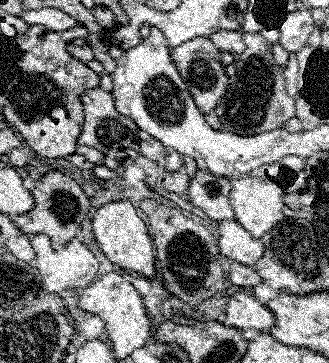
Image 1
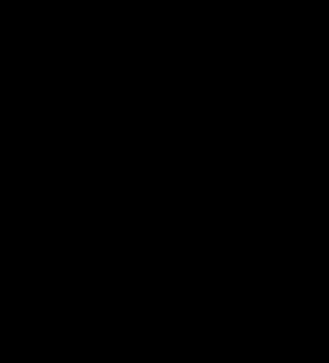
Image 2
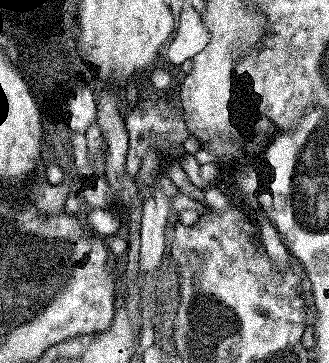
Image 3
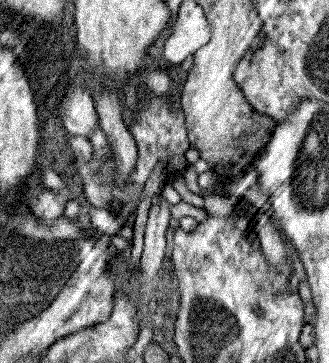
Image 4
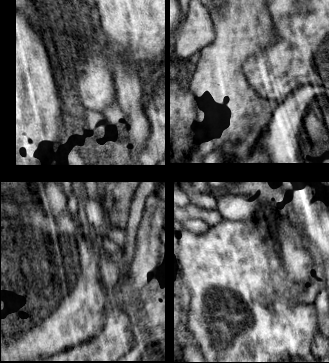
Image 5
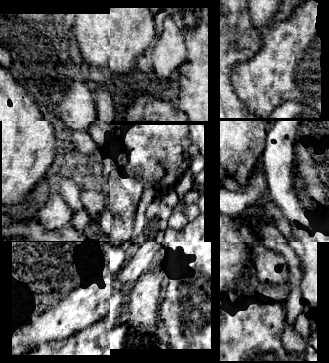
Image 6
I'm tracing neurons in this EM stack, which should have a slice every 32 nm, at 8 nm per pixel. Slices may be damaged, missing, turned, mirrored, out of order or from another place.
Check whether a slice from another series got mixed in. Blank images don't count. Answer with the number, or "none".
1

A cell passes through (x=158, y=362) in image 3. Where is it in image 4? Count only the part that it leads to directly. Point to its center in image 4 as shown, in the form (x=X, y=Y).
(x=156, y=358)

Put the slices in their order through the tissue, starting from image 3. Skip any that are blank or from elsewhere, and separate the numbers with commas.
3, 4, 5, 6

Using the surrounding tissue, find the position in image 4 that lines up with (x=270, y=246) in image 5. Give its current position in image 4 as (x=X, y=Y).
(x=249, y=243)

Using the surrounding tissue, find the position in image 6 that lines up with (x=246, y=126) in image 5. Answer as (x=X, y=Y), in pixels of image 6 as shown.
(x=247, y=146)

